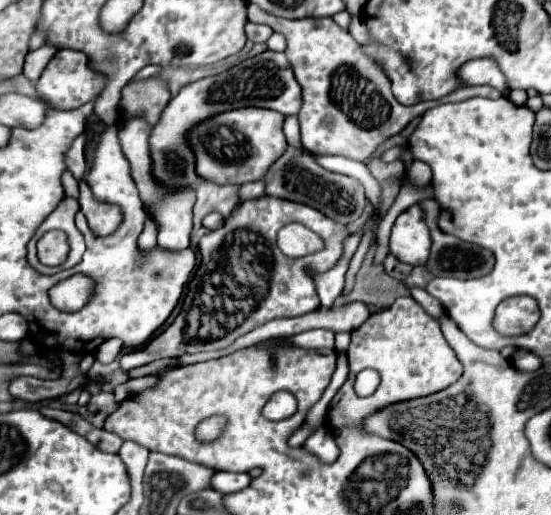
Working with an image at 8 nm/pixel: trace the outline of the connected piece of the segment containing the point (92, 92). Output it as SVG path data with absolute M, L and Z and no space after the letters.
M57 50L57 54L49 60L47 68L43 70L41 78L35 84L37 92L51 107L68 110L78 108L87 101L94 100L103 90L103 78L93 74L87 66L87 58L83 52L75 50Z

